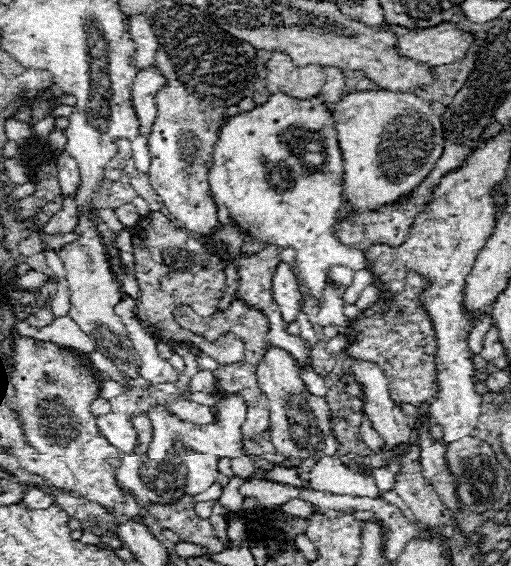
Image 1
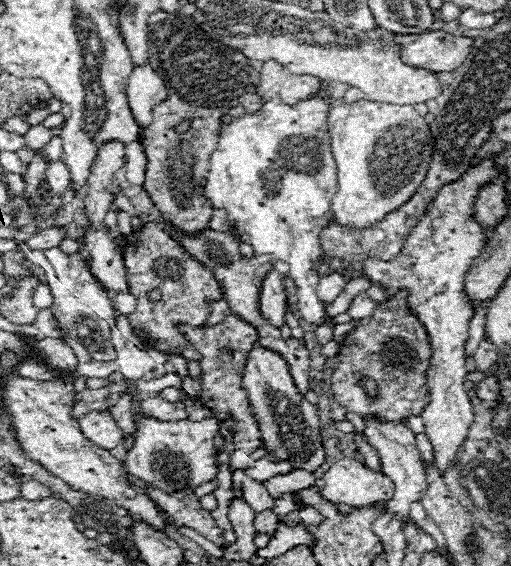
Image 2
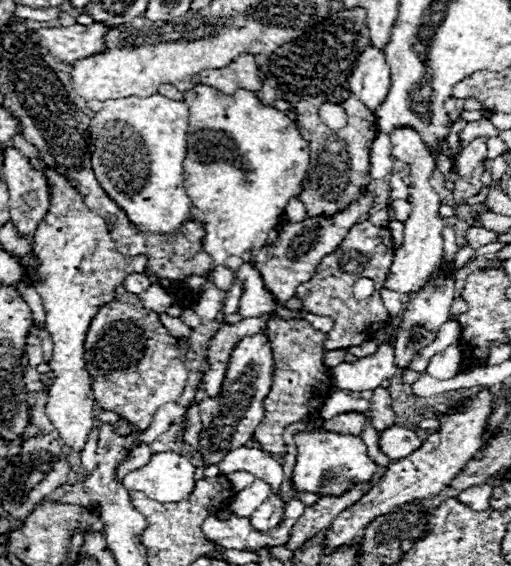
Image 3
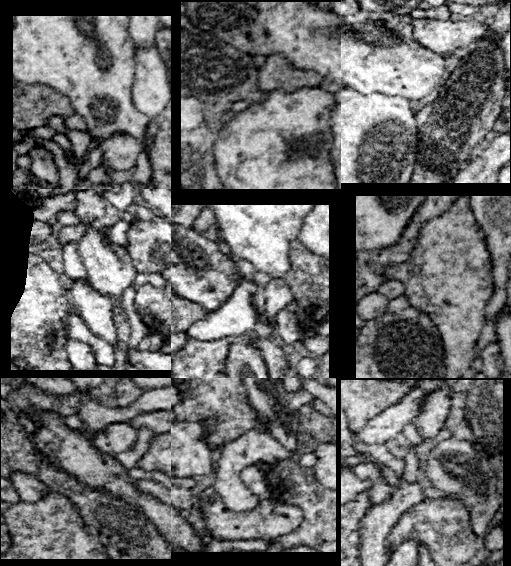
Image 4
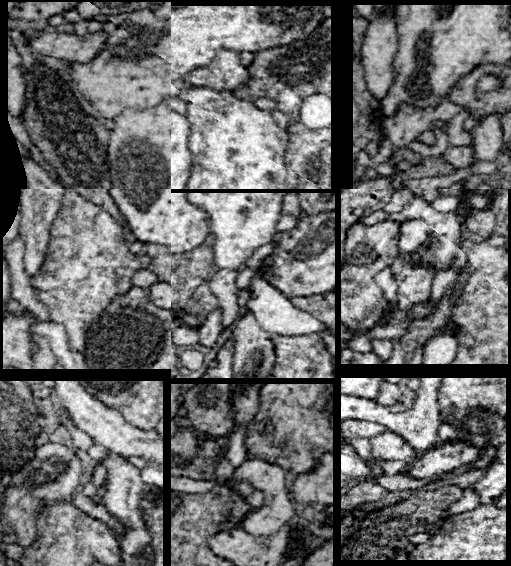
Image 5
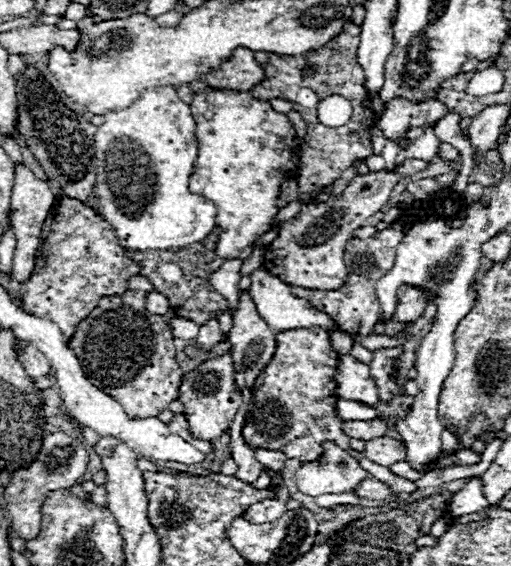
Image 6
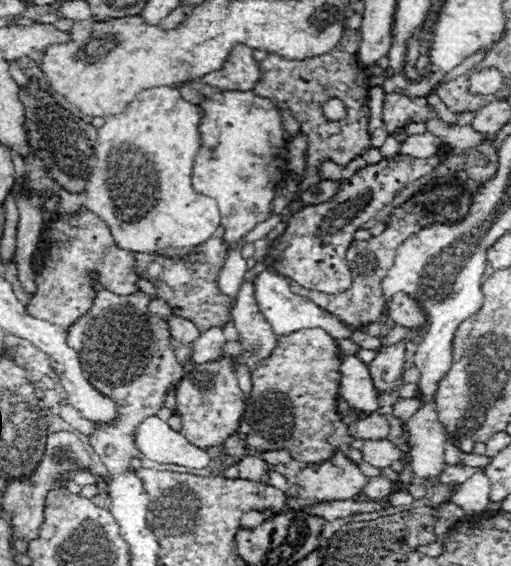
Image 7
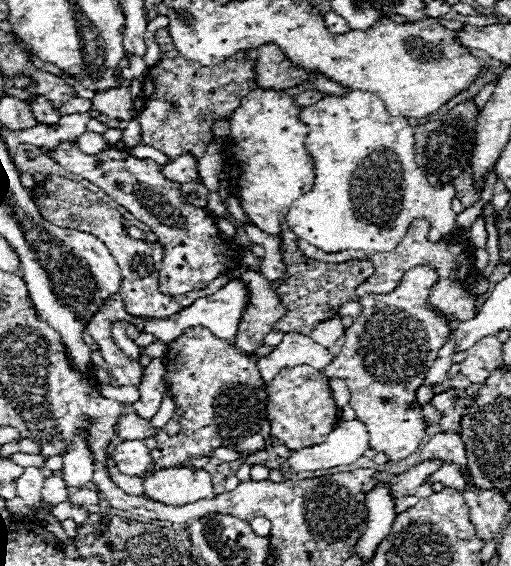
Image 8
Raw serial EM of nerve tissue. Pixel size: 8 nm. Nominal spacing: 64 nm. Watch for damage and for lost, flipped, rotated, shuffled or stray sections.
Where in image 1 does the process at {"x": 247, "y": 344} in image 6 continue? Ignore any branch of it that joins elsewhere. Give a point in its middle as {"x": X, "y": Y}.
{"x": 299, "y": 424}

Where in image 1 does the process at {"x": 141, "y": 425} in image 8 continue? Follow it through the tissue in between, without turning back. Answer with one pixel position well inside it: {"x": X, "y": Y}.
{"x": 188, "y": 412}

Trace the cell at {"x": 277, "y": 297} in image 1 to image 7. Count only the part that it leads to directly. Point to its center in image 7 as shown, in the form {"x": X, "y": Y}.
{"x": 287, "y": 313}

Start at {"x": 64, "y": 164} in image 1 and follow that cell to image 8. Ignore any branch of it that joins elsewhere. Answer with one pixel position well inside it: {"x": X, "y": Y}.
{"x": 13, "y": 113}

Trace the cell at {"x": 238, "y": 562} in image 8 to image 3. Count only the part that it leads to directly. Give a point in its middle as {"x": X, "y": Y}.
{"x": 238, "y": 533}

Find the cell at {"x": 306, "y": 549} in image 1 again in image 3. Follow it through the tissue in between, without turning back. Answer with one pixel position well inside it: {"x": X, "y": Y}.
{"x": 239, "y": 558}

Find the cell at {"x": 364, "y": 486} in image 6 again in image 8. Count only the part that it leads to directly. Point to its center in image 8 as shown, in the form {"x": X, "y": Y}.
{"x": 134, "y": 487}

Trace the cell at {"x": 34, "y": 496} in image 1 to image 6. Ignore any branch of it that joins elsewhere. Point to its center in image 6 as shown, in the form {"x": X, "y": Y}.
{"x": 507, "y": 472}

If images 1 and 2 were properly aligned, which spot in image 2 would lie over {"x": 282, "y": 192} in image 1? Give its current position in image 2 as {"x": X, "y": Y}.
{"x": 275, "y": 200}

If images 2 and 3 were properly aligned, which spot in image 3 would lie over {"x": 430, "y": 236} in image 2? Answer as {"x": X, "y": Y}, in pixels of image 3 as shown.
{"x": 86, "y": 229}

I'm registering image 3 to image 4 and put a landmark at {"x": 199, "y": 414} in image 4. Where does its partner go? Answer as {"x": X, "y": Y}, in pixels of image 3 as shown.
{"x": 306, "y": 428}

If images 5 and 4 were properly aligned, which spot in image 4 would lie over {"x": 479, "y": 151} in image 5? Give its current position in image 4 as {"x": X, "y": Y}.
{"x": 48, "y": 167}

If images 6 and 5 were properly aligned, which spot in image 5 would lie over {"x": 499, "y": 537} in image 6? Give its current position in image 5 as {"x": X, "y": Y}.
{"x": 500, "y": 536}

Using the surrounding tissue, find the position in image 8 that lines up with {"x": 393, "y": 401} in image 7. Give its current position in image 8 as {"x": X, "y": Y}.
{"x": 117, "y": 401}

